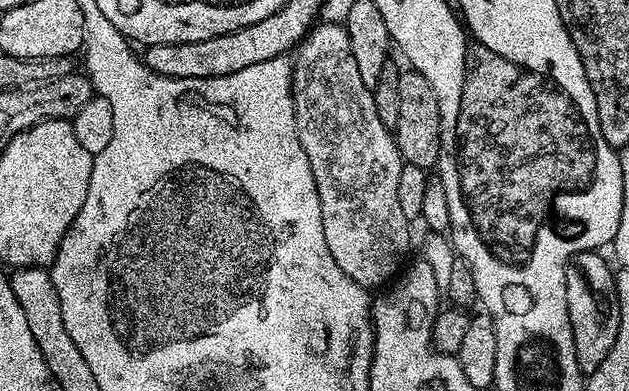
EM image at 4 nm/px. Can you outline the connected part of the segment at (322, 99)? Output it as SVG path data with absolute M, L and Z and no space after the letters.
M322 22L303 39L298 53L299 56L294 56L291 72L297 137L301 141L301 149L305 149L305 157L309 157L309 169L313 169L313 181L321 201L325 245L329 245L333 261L341 265L341 273L362 287L382 288L400 274L404 266L403 258L411 247L411 231L407 228L410 227L409 221L405 213L401 213L401 201L397 198L403 158L399 156L392 128L381 125L381 117L377 117L372 88L361 81L346 26Z

